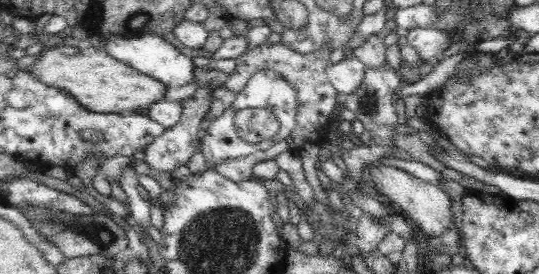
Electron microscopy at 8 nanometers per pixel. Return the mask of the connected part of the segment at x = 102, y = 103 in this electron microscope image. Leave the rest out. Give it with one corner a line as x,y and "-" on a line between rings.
58,44
45,48
29,65
32,76
46,86
54,86
71,95
84,109
92,113
128,114
139,108
149,108
163,100
167,86
107,55
102,48
93,46
69,47

